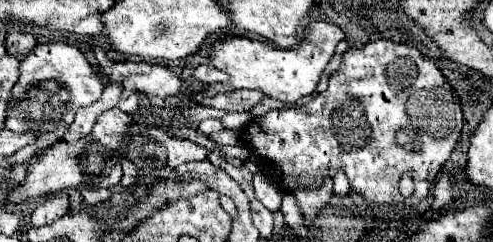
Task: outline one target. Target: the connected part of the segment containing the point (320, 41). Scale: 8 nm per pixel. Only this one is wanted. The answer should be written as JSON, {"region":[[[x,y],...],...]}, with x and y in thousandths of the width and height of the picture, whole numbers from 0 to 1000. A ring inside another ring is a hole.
{"region":[[[631,95],[623,112],[623,153],[611,161],[602,202],[562,202],[550,186],[538,186],[533,169],[513,169],[501,153],[469,153],[440,169],[428,211],[428,260],[460,293],[469,335],[448,351],[424,351],[412,384],[448,384],[448,376],[469,376],[469,368],[525,368],[542,401],[570,409],[578,426],[598,426],[611,401],[631,393],[643,368],[651,293],[667,260],[667,244],[680,219],[680,194],[688,169],[696,169],[700,145],[696,128],[675,103],[675,95]]]}

